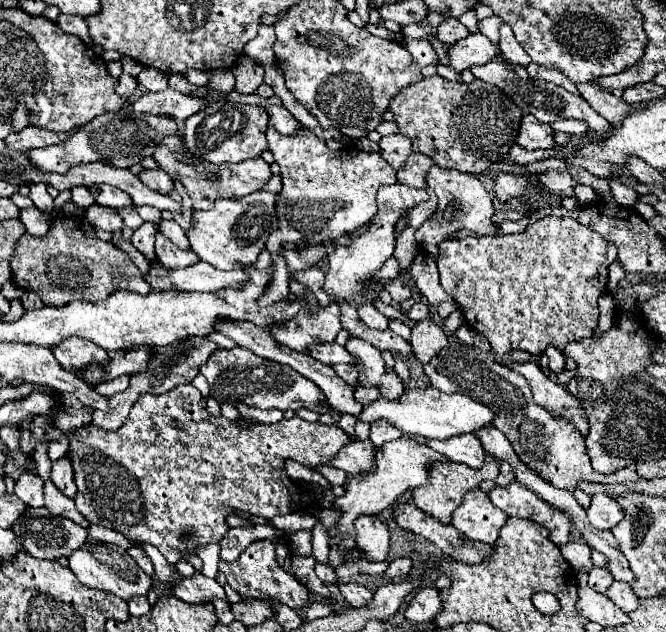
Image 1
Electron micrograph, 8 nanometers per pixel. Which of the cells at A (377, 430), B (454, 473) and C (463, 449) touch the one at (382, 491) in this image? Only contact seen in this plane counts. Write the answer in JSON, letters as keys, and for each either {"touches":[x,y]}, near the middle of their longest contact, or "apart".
{"A":{"touches":[391,440]},"B":{"touches":[428,473]},"C":{"touches":[434,450]}}

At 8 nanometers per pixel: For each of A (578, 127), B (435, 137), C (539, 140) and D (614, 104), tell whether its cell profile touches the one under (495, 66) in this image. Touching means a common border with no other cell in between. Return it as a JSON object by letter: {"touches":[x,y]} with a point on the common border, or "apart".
{"A":{"touches":[573,118]},"B":{"touches":[501,91]},"C":{"touches":[536,118]},"D":{"touches":[596,110]}}

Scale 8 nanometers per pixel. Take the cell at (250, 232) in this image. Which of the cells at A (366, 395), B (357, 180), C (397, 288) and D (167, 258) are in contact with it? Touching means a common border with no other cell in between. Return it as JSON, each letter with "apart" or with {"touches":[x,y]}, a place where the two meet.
{"A":"apart","B":{"touches":[276,221]},"C":"apart","D":{"touches":[194,254]}}

